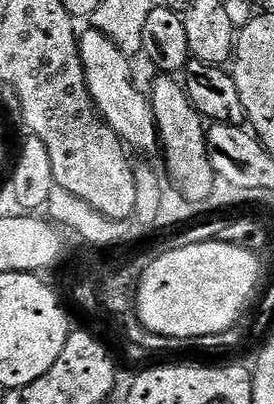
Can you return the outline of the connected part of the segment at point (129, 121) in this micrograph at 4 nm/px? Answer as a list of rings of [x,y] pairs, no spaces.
[[[94,28],[87,29],[80,35],[77,48],[81,53],[83,72],[87,88],[93,97],[105,123],[121,137],[130,151],[142,150],[149,154],[159,146],[157,125],[153,110],[149,107],[148,97],[132,82],[131,58],[112,42],[103,32]]]

